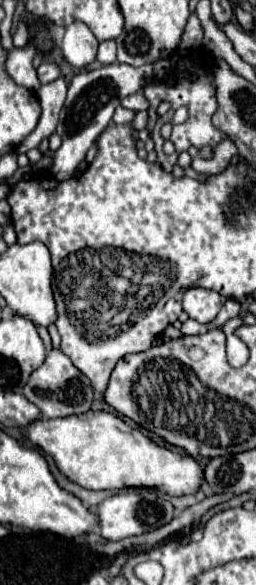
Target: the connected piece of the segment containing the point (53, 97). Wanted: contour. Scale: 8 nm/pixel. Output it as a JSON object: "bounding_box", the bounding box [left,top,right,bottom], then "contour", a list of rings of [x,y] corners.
{"bounding_box":[17,77,67,153],"contour":[[[61,77],[49,85],[39,87],[37,99],[41,105],[41,117],[39,117],[35,131],[26,137],[21,147],[17,147],[17,153],[27,153],[29,149],[37,147],[41,139],[49,138],[55,133],[61,107],[65,103],[65,91],[67,91],[67,83]]]}

